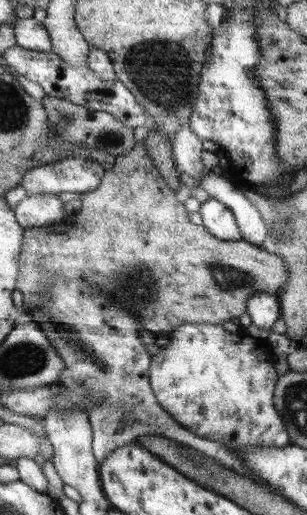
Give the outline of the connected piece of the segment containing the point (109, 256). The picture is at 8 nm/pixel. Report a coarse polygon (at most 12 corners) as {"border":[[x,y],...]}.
{"border":[[143,146],[25,228],[23,317],[81,278],[172,333],[277,296],[285,259],[190,222]]}

